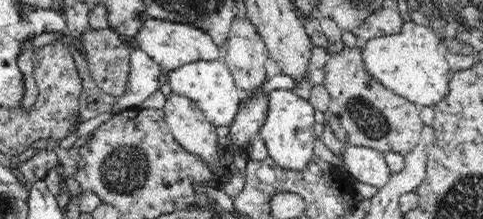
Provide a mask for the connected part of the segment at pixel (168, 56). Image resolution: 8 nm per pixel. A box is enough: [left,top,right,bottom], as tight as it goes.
[133,17,223,73]

